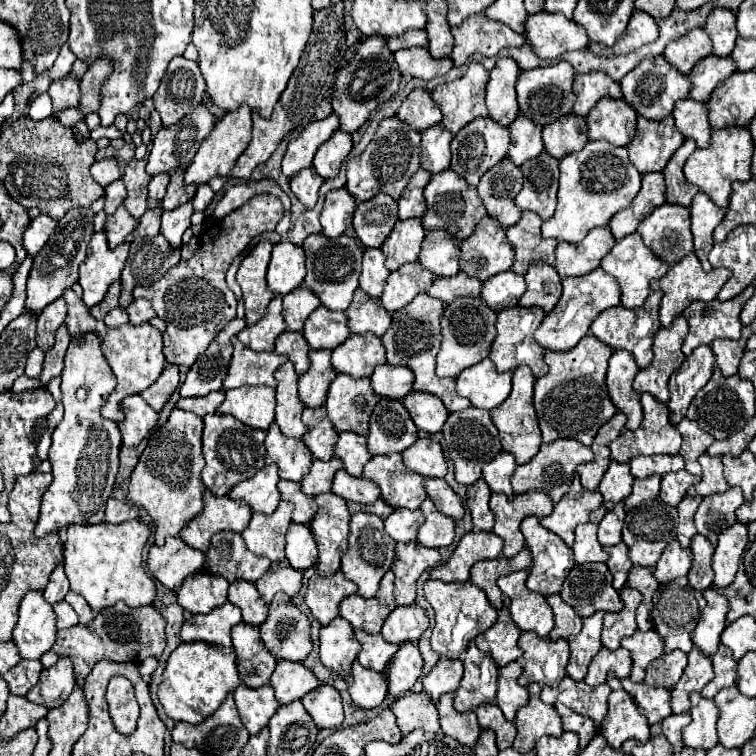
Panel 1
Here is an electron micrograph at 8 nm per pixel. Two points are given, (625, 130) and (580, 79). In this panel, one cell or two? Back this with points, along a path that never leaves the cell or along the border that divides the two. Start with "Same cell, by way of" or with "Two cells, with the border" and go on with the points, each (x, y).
Two cells, with the border (586, 118), (587, 114), (597, 105), (597, 102), (599, 102), (601, 98), (614, 98), (617, 100), (623, 99)

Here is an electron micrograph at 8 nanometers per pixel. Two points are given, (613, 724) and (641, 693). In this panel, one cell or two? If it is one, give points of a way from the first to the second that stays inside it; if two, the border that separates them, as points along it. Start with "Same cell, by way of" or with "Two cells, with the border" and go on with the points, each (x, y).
Two cells, with the border (621, 681), (625, 692), (631, 695), (637, 710), (647, 718), (647, 722), (650, 725)

